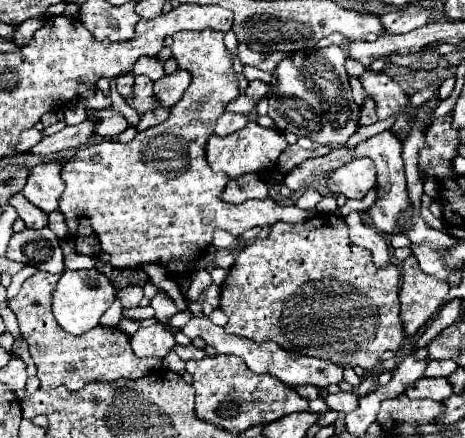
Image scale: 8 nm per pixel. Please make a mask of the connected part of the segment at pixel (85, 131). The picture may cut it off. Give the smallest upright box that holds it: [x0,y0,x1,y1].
[30,118,96,156]

